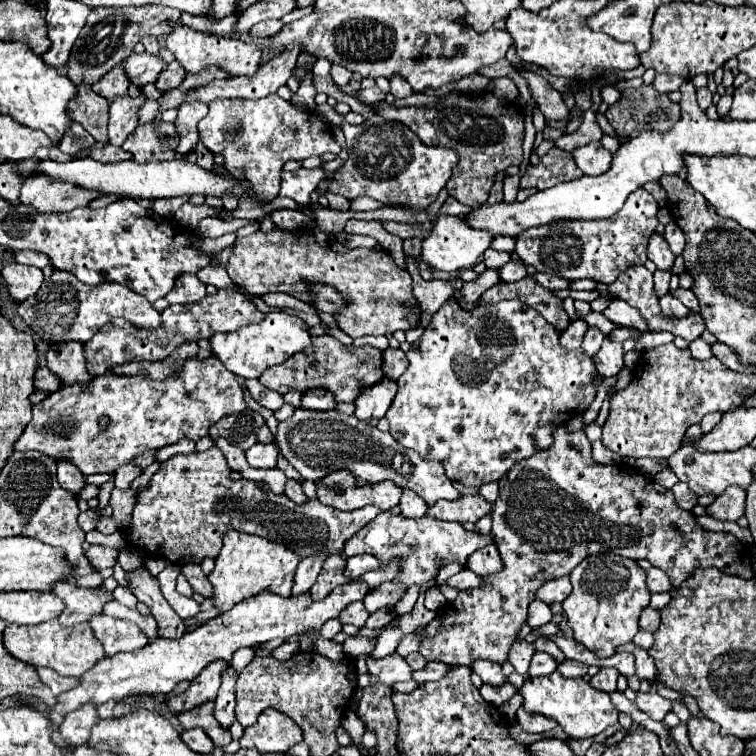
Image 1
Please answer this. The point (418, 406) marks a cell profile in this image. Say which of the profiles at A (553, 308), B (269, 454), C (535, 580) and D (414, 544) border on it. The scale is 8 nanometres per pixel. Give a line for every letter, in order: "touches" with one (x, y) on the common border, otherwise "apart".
A: touches (527, 305)
B: apart
C: touches (532, 453)
D: apart

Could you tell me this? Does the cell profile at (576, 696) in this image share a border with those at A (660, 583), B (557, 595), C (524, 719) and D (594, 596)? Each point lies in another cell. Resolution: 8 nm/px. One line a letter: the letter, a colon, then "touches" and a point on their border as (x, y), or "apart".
A: apart
B: apart
C: touches (540, 713)
D: apart

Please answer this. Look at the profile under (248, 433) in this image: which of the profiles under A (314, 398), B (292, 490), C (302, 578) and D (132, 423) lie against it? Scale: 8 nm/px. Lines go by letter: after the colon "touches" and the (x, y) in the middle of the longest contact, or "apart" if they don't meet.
A: apart
B: apart
C: apart
D: touches (223, 417)

